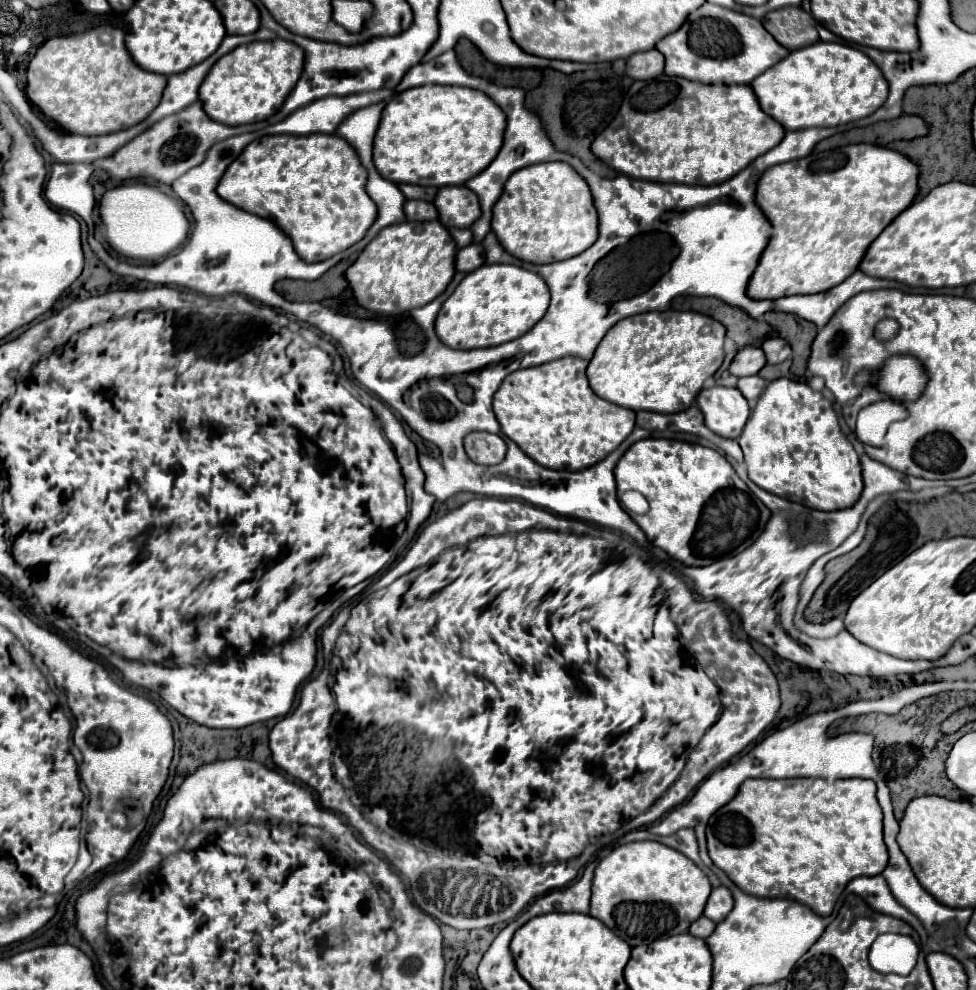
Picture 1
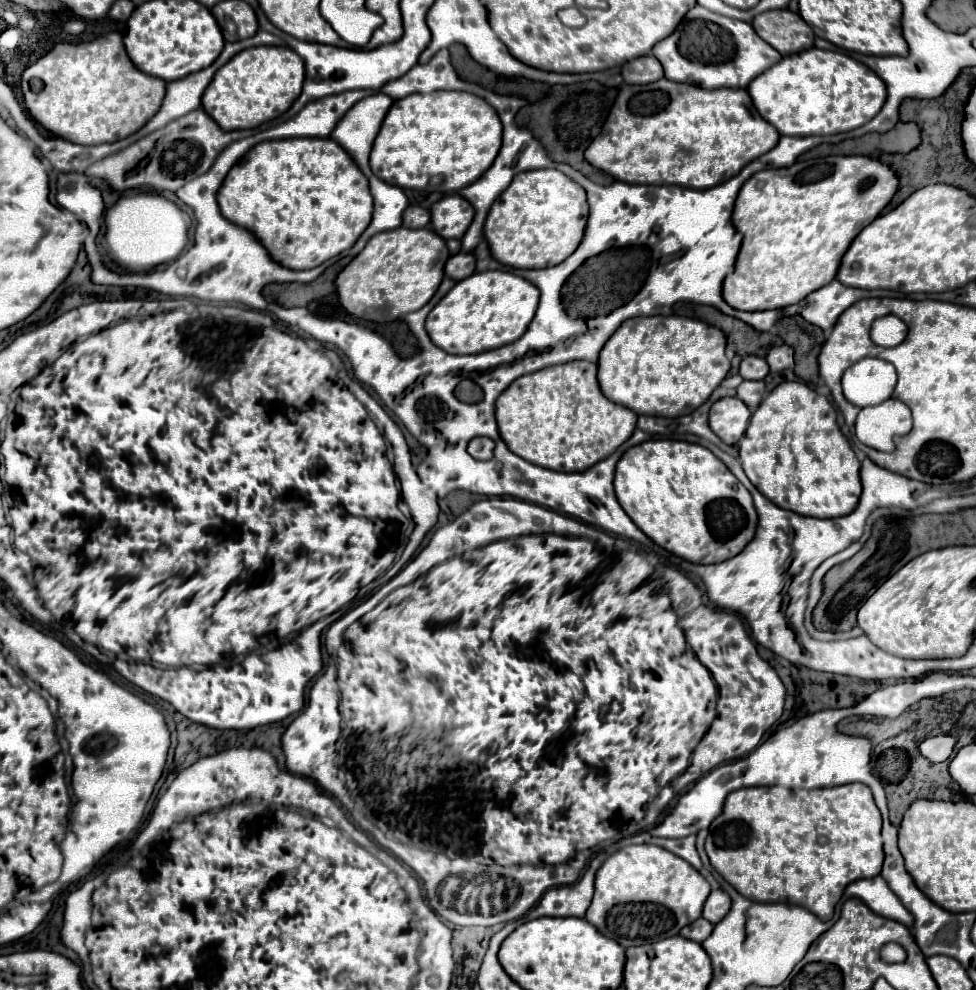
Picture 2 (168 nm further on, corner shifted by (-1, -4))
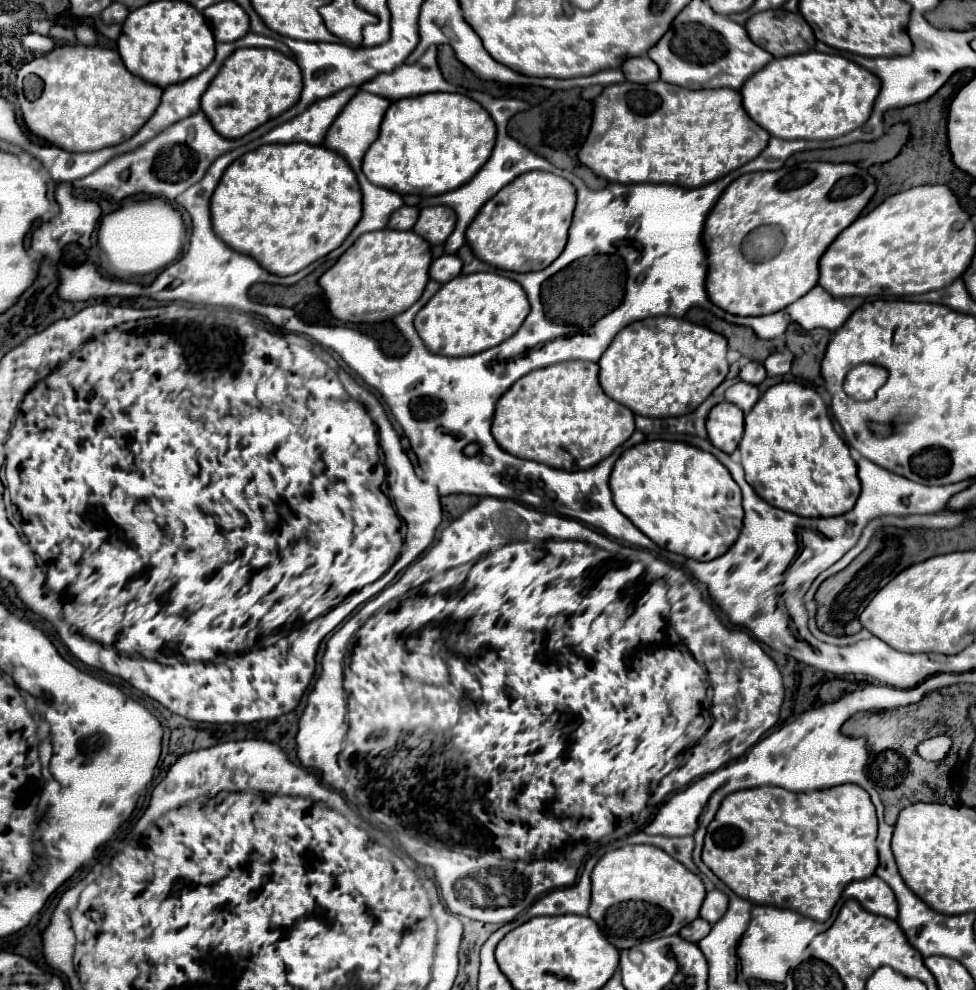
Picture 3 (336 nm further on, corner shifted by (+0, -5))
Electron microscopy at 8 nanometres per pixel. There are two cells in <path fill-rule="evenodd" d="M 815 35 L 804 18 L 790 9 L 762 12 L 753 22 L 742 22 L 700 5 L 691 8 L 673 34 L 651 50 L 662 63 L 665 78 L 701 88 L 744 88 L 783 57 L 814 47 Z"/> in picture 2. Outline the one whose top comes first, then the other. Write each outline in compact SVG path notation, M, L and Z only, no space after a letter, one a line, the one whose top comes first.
M700 5L691 8L673 34L658 42L651 50L662 63L665 78L701 86L701 88L744 88L775 66L783 56L768 45L749 22L742 22Z
M790 9L762 12L751 23L755 34L785 57L814 47L815 35L804 18Z

